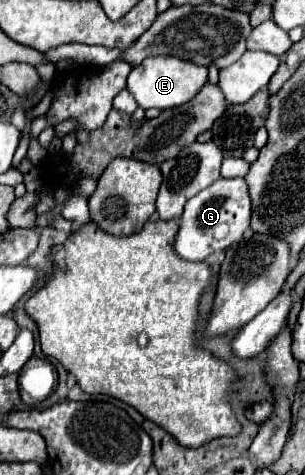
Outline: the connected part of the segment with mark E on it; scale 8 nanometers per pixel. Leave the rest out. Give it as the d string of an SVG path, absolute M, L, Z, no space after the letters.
M152 57L152 59L146 59L142 65L132 67L128 75L128 91L136 99L138 107L142 107L144 111L146 109L164 111L164 109L180 107L190 99L194 99L200 87L206 85L206 81L208 81L206 67L198 67L190 61L182 61L176 57Z

